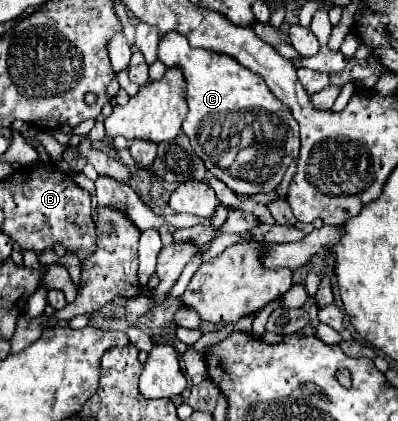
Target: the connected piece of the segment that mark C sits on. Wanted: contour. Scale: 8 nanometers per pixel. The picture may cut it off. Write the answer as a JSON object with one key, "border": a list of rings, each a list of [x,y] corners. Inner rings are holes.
{"border":[[[169,31],[159,41],[157,59],[165,67],[179,67],[187,83],[187,117],[183,121],[183,133],[191,139],[193,151],[205,161],[207,169],[221,179],[235,193],[269,193],[281,183],[287,167],[299,155],[299,125],[289,113],[289,109],[269,91],[263,77],[243,67],[239,61],[225,53],[215,53],[207,49],[195,49],[189,45],[185,35]]]}

